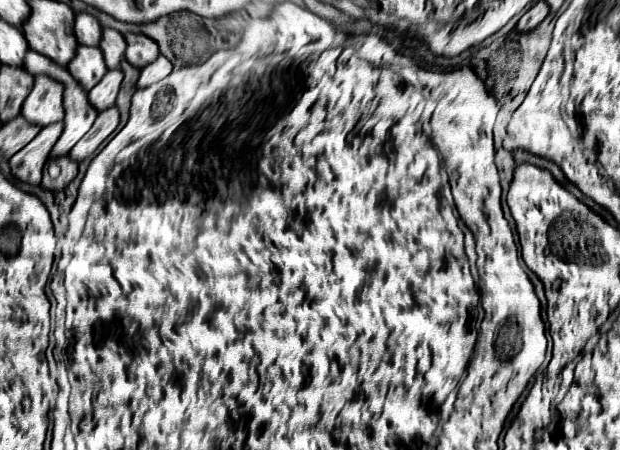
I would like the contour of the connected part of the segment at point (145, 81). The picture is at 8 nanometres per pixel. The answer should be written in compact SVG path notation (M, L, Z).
M160 55L158 61L146 65L144 69L140 69L140 79L138 79L138 85L136 85L136 87L138 87L138 89L150 87L152 83L158 83L158 81L164 79L166 75L170 75L170 71L172 71L172 63L170 63L164 55Z

